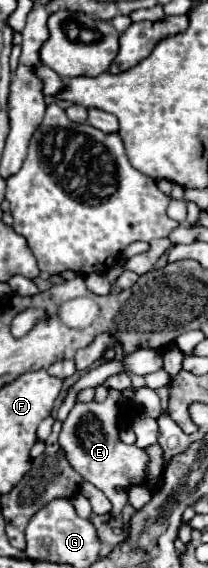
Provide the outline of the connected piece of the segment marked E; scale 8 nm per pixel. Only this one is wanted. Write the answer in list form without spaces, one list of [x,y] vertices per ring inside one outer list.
[[[108,389],[108,397],[102,403],[76,403],[70,411],[68,419],[62,423],[62,431],[58,443],[68,459],[68,463],[82,475],[82,479],[96,485],[106,493],[110,503],[114,505],[114,513],[118,515],[122,507],[128,503],[126,487],[132,483],[144,483],[144,469],[148,455],[144,449],[136,445],[126,445],[118,439],[118,421],[114,415],[122,411],[124,399],[116,389]]]

